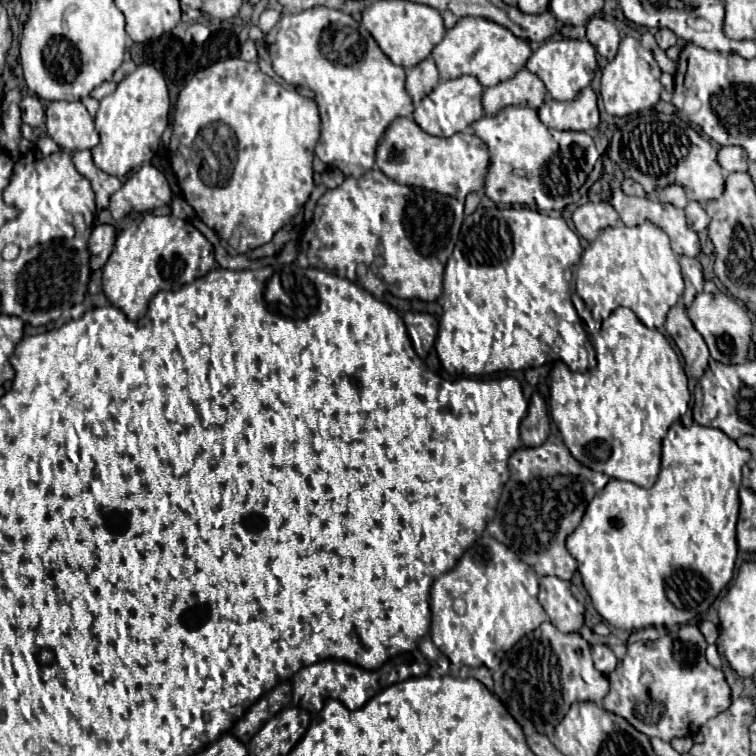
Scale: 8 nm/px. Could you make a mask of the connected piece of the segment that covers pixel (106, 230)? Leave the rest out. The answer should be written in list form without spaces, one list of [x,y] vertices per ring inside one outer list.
[[[96,224],[94,226],[90,242],[88,242],[88,248],[92,254],[90,256],[90,268],[92,270],[98,270],[106,264],[112,248],[114,248],[116,236],[118,236],[116,226],[110,226],[110,224]]]

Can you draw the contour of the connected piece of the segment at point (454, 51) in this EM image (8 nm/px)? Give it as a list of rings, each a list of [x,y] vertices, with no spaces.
[[[464,18],[460,20],[452,30],[446,32],[444,40],[432,50],[432,58],[438,66],[440,78],[458,78],[458,76],[474,76],[484,88],[496,86],[498,82],[504,82],[516,72],[520,72],[526,66],[526,60],[530,58],[532,48],[526,40],[514,36],[508,28],[486,20],[486,18]]]

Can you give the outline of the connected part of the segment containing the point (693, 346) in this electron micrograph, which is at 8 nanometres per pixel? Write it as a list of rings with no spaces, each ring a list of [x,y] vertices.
[[[678,302],[666,318],[666,332],[672,336],[672,340],[676,342],[678,350],[684,356],[684,370],[688,377],[700,378],[704,374],[704,370],[708,368],[708,346],[704,342],[704,338],[696,332],[696,328],[692,326],[690,318],[686,316],[686,310],[682,306],[682,302]]]

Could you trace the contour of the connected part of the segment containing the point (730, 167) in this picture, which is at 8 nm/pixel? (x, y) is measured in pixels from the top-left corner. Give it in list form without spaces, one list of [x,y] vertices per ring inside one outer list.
[[[724,146],[718,152],[718,164],[724,168],[724,172],[746,172],[748,168],[748,156],[744,148],[740,146]]]

